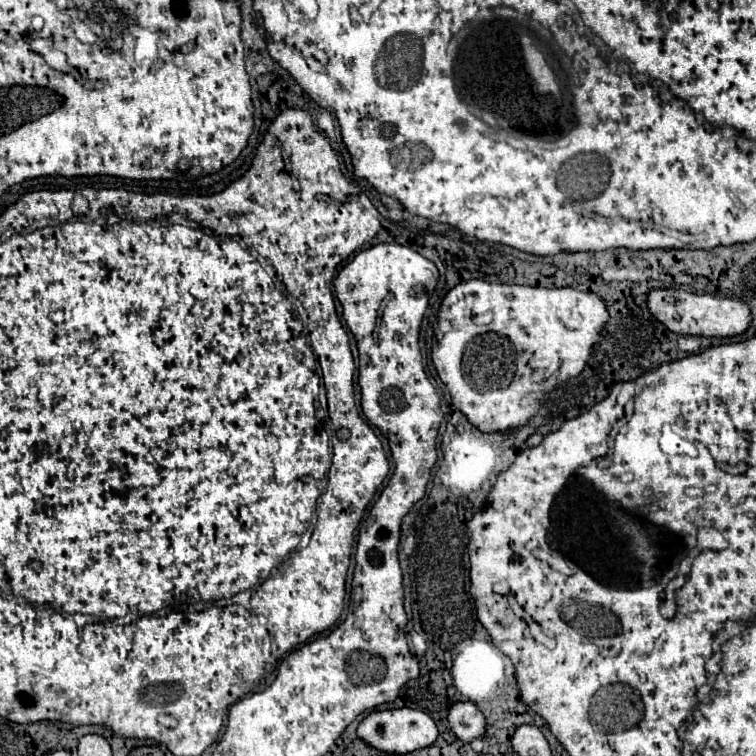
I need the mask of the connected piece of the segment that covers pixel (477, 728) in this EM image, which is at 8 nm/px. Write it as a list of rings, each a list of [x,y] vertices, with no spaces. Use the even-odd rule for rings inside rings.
[[[472,702],[452,704],[450,712],[448,712],[448,724],[450,724],[452,732],[464,742],[482,738],[484,730],[486,730],[484,716],[482,716],[480,708]]]

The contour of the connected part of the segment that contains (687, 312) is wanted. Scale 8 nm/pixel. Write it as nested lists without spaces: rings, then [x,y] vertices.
[[[652,290],[648,296],[648,306],[660,322],[666,324],[668,330],[676,334],[692,334],[692,336],[708,336],[708,338],[730,338],[740,336],[752,324],[750,306],[742,300],[734,298],[718,298],[712,294],[692,294],[684,290]]]

